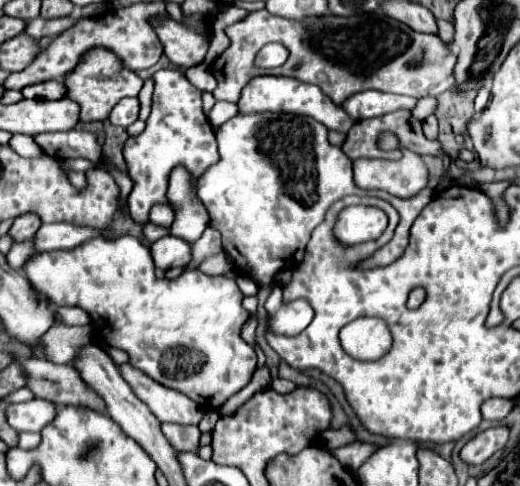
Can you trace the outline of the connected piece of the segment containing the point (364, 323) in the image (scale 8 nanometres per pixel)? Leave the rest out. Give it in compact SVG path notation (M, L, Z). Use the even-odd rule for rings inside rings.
M360 317L340 331L344 351L360 361L384 357L392 347L392 333L386 321L376 317Z

